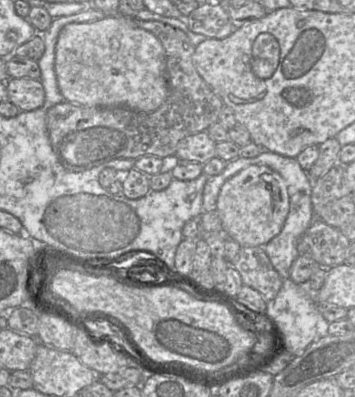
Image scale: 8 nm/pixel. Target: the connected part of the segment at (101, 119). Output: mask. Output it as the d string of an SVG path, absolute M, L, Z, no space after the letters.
M133 18L140 28L155 35L165 50L168 94L164 103L153 112L139 112L123 107L85 107L67 101L52 106L46 114L48 136L61 164L73 172L81 172L115 159L139 159L146 156L165 158L175 155L179 141L186 136L203 132L219 120L224 103L197 72L193 61L195 46L182 30L168 24Z

